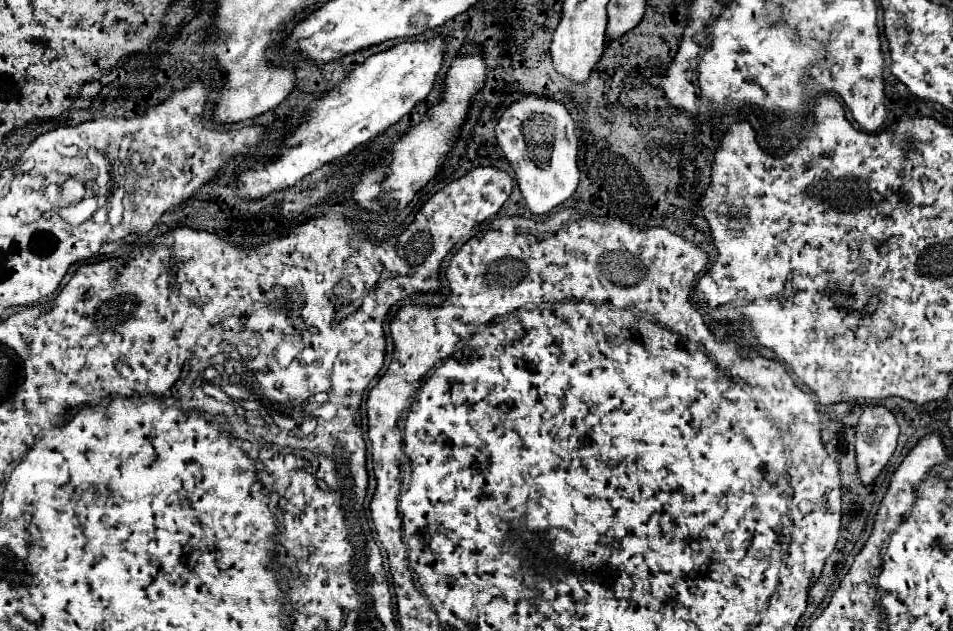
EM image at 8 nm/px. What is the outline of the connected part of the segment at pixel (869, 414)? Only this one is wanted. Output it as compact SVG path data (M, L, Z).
M868 406L862 412L860 422L856 426L856 462L858 462L858 476L864 486L870 486L884 470L884 466L888 464L888 460L896 450L896 442L898 442L898 422L894 414L884 406Z

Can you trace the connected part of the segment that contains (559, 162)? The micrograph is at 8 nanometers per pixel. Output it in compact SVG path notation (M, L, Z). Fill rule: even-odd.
M526 96L514 102L496 126L496 140L516 172L520 194L532 214L548 214L576 192L580 182L576 164L578 136L574 120L562 102L538 96Z

